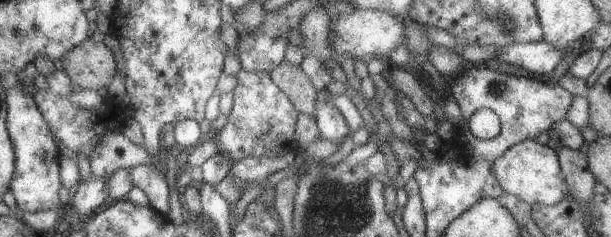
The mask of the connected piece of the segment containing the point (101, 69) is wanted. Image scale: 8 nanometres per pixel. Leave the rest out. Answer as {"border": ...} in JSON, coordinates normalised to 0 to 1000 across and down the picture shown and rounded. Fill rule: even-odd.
{"border":[[[151,156],[111,219],[100,253],[106,304],[129,376],[172,380],[193,304],[178,186],[155,177]]]}

